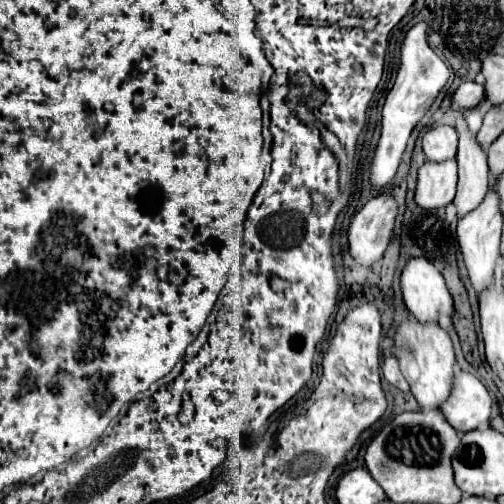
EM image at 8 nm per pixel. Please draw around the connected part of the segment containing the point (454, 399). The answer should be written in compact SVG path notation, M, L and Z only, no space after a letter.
M461 372L455 378L455 392L441 410L447 416L447 422L465 434L489 426L491 404L493 400L483 382L469 372Z

